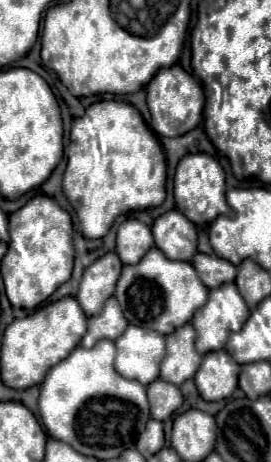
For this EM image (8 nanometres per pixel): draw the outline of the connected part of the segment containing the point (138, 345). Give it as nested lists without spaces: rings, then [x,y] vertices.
[[[129,325],[115,341],[115,369],[127,379],[149,385],[159,377],[159,365],[165,359],[165,337],[137,325]]]

